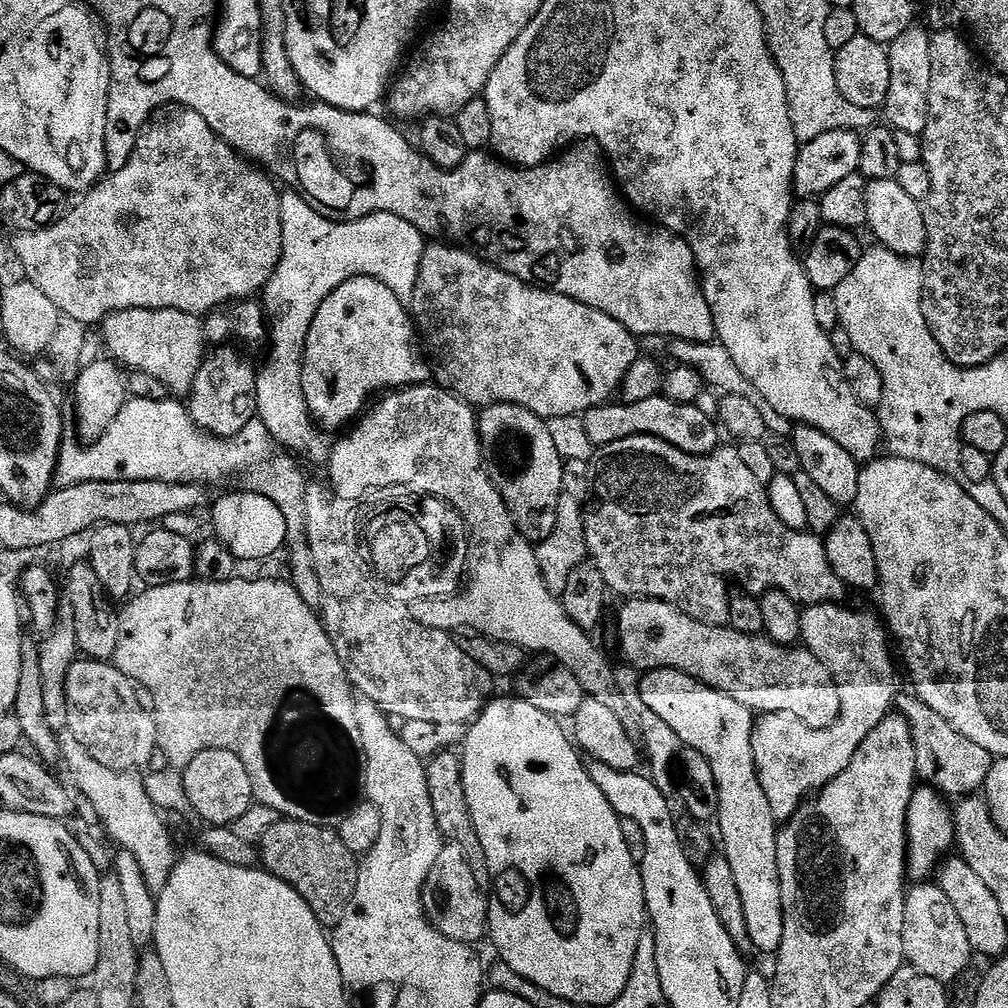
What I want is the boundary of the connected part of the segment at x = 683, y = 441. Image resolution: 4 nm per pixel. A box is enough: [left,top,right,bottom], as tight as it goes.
[582,394,722,456]

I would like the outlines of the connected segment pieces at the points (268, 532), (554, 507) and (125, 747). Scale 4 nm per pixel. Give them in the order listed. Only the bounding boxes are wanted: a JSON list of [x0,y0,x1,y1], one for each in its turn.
[[210,490,287,562],[476,404,565,542],[66,658,157,772]]

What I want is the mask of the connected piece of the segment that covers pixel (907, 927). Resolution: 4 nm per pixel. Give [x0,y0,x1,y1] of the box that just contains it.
[902,882,974,986]

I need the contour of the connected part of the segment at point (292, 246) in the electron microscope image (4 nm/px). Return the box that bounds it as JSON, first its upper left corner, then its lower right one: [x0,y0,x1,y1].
[256,190,426,466]

